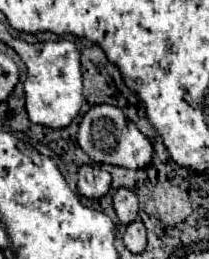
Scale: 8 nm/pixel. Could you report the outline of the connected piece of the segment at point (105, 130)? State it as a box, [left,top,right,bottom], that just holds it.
[78,104,152,168]

